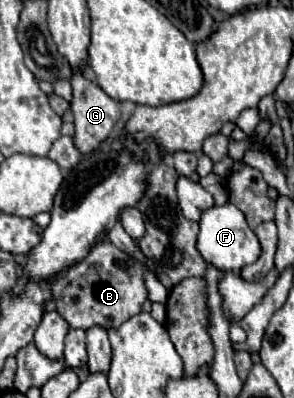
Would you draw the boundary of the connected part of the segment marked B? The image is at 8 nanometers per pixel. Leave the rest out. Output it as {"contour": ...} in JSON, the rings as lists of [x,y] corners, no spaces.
{"contour":[[[103,240],[93,246],[83,262],[51,284],[51,294],[57,304],[57,312],[67,320],[69,328],[89,330],[93,326],[103,326],[109,330],[141,312],[143,302],[147,300],[143,274],[145,266],[141,266],[137,258],[119,250],[109,240]]]}

